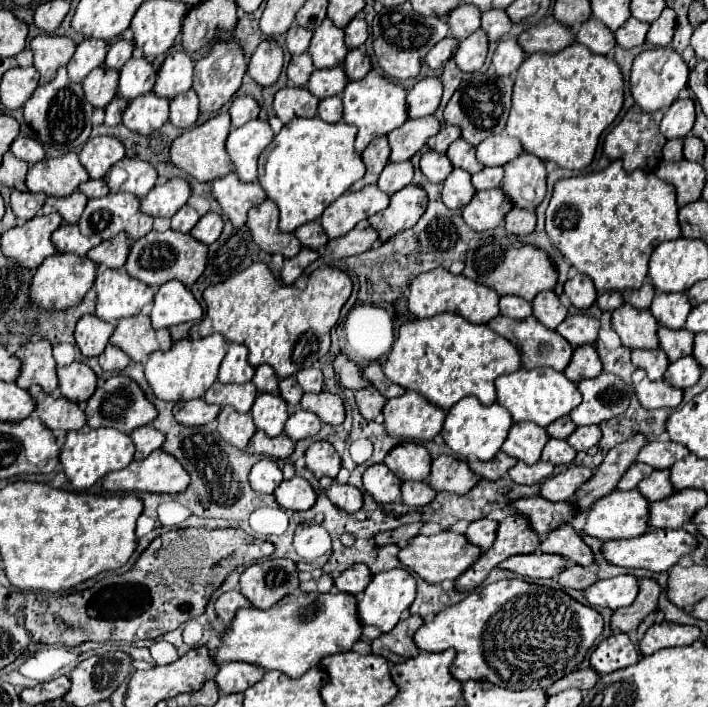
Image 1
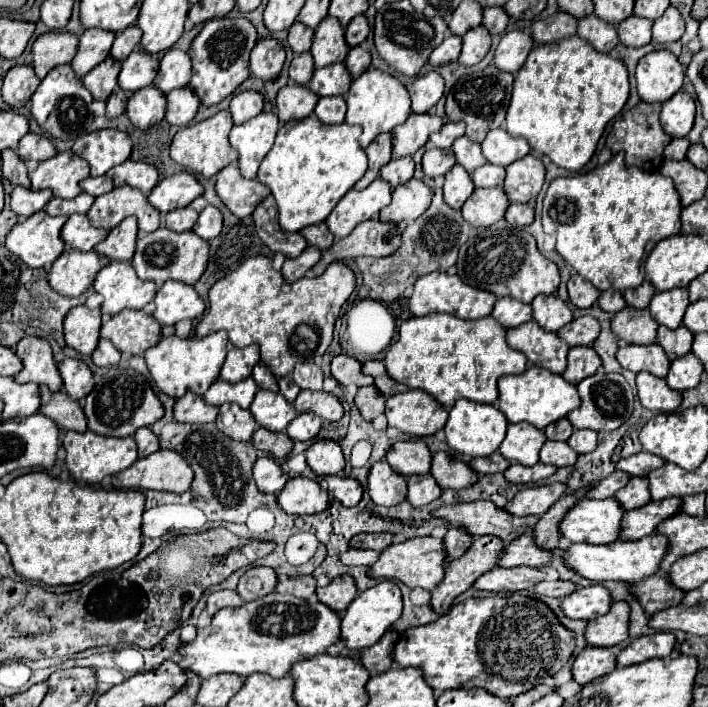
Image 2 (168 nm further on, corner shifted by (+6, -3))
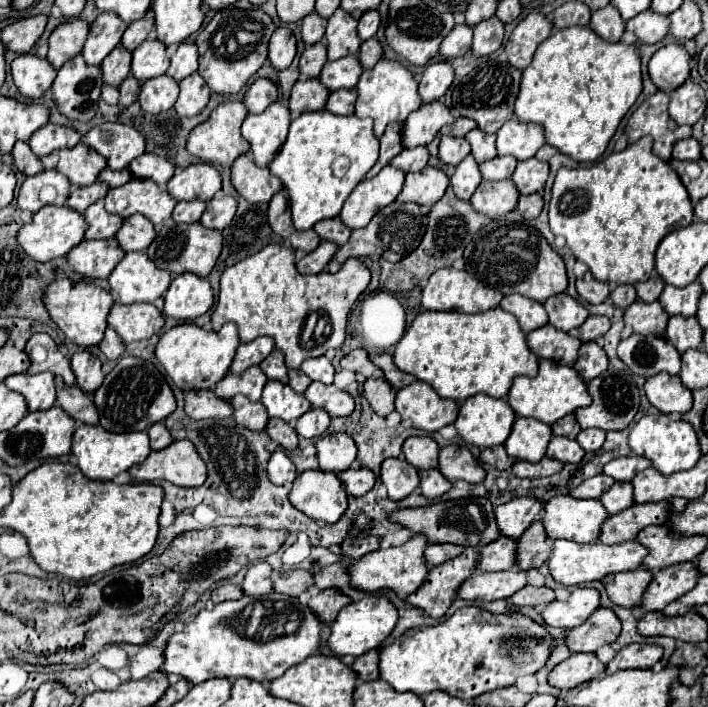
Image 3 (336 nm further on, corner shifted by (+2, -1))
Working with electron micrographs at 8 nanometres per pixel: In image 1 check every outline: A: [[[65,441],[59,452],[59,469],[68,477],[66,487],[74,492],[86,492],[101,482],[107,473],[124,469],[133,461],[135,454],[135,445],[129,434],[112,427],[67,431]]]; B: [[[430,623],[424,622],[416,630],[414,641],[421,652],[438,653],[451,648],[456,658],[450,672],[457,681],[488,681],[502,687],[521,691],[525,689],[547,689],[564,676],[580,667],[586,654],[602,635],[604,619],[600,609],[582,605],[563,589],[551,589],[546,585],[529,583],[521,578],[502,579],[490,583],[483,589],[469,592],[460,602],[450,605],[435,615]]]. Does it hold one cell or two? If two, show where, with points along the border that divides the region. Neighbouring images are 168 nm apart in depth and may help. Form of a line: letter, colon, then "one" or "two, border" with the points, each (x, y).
A: one
B: one

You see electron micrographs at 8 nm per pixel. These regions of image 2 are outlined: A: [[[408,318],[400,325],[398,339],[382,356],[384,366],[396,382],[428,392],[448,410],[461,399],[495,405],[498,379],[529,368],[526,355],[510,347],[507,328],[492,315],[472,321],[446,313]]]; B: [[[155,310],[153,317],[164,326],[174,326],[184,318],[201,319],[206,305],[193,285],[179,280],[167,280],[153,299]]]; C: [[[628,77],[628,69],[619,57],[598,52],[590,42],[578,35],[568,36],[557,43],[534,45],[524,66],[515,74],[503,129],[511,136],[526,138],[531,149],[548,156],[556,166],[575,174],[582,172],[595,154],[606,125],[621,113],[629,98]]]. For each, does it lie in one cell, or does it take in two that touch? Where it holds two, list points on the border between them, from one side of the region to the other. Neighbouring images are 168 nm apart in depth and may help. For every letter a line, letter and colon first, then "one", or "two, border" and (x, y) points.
A: one
B: one
C: one

